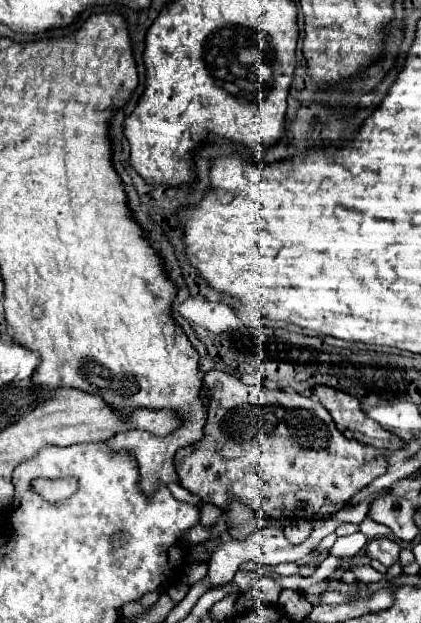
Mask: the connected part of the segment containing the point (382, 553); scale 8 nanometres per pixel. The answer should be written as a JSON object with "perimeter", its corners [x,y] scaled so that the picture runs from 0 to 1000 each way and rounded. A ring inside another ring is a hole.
{"perimeter":[[[919,862],[886,865],[872,872],[872,891],[881,897],[905,900],[914,910],[948,904],[948,888],[952,888],[952,875],[933,865],[919,865]]]}

